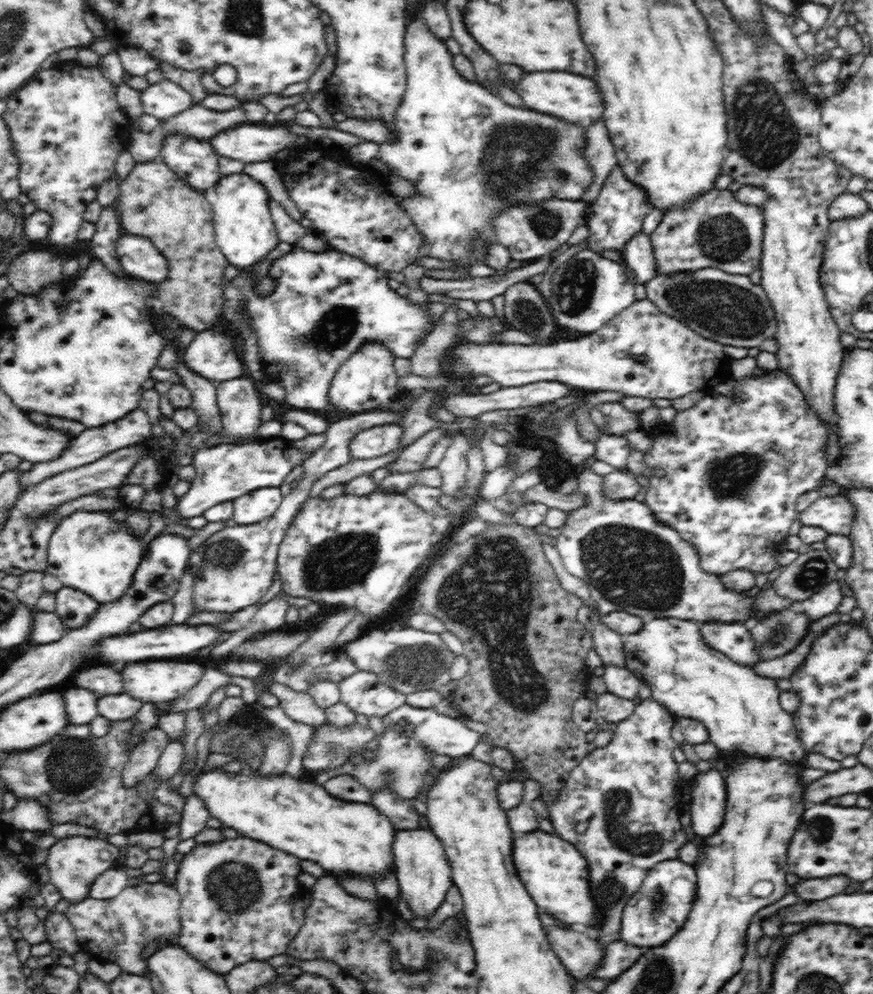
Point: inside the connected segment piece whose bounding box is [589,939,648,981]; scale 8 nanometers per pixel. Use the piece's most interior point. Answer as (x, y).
(620, 956)

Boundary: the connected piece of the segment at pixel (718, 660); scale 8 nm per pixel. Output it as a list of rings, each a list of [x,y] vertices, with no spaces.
[[[679,618],[644,619],[643,630],[624,635],[626,668],[650,685],[651,698],[656,699],[675,717],[692,718],[704,723],[710,744],[714,744],[720,757],[749,756],[750,758],[775,758],[780,764],[803,764],[808,751],[800,740],[794,718],[779,703],[780,690],[776,679],[756,674],[750,666],[734,662],[725,654],[710,648],[702,635],[700,624]]]

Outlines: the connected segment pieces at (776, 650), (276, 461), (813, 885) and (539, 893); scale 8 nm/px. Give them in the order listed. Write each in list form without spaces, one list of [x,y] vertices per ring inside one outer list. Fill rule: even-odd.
[[[785,608],[750,625],[759,660],[774,660],[792,652],[809,634],[812,622],[805,612]]]
[[[282,436],[257,439],[248,444],[226,443],[204,447],[203,443],[193,458],[192,466],[195,468],[196,477],[191,480],[190,490],[179,498],[179,503],[172,510],[172,514],[187,520],[203,516],[212,506],[227,501],[233,502],[254,490],[280,487],[292,469],[307,458],[308,455],[304,455],[294,447],[293,442]]]
[[[836,874],[836,876],[800,880],[790,891],[795,892],[805,902],[817,901],[840,894],[850,884],[851,880],[847,876]]]
[[[536,830],[514,838],[512,848],[516,873],[541,913],[568,925],[584,924],[592,928],[600,924],[600,909],[591,897],[587,860],[573,844],[556,834]]]

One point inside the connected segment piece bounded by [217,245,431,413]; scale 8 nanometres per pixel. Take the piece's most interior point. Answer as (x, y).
(327, 304)

